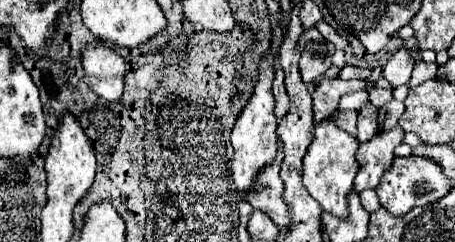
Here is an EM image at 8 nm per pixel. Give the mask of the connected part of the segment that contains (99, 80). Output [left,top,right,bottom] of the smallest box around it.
[82,45,124,101]

